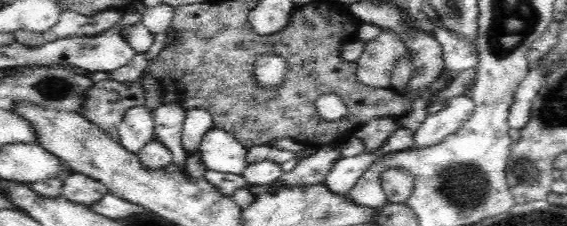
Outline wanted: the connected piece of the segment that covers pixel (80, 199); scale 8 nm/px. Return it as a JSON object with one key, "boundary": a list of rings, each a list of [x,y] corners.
{"boundary":[[[73,172],[64,178],[62,197],[71,203],[91,206],[107,194],[107,186],[87,175]]]}

